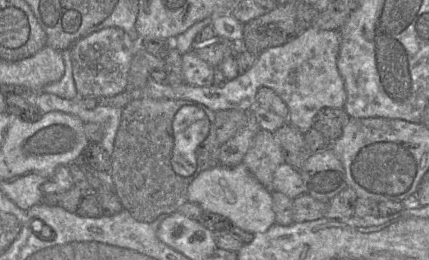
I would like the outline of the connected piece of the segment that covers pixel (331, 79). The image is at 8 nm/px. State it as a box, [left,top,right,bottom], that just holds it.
[129,26,346,131]

